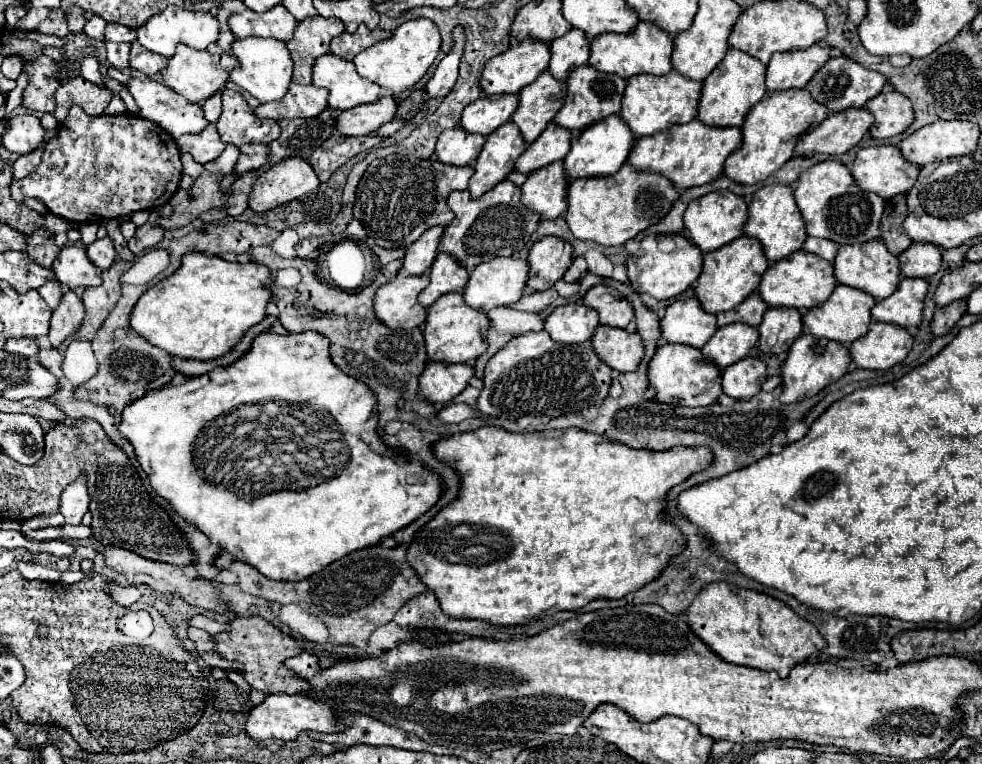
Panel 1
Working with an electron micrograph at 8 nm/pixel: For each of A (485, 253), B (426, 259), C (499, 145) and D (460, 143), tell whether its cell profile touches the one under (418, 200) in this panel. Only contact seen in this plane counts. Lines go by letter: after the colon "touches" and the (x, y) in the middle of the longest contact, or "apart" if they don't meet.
A: touches (449, 207)
B: touches (423, 234)
C: touches (470, 176)
D: touches (451, 164)

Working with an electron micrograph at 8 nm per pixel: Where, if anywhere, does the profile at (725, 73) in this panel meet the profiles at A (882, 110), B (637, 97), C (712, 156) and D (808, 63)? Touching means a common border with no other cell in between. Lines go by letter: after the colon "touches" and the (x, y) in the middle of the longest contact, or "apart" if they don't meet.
A: apart
B: touches (699, 99)
C: touches (716, 125)
D: touches (765, 79)

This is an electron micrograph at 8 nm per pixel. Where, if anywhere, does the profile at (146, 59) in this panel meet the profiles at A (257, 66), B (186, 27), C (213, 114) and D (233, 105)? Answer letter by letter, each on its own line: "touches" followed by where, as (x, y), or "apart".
A: apart
B: touches (150, 49)
C: apart
D: apart

